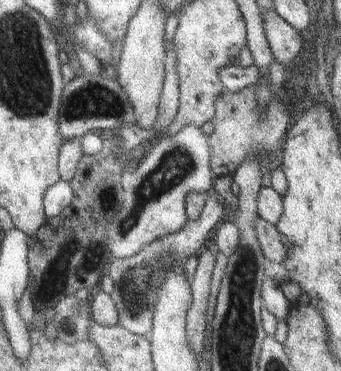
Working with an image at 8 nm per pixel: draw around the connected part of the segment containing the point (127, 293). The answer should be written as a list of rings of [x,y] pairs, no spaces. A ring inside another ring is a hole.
[[[220,195],[207,198],[206,209],[198,221],[189,219],[182,231],[152,242],[133,258],[116,259],[110,268],[115,282],[115,288],[111,294],[119,307],[122,326],[131,332],[150,337],[155,324],[159,293],[162,284],[167,280],[167,273],[176,264],[185,265],[186,261],[192,256],[203,253],[207,247],[206,241],[208,241],[210,233],[220,225],[220,221],[226,215],[226,207],[223,203],[224,199]]]

